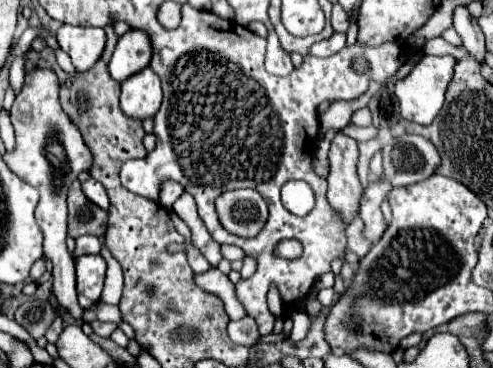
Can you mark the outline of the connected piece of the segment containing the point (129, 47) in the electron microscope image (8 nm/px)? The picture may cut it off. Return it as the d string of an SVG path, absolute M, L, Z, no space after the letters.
M131 28L117 42L113 58L109 62L109 72L117 82L123 82L131 74L149 66L151 56L153 56L153 48L149 36L141 30Z

